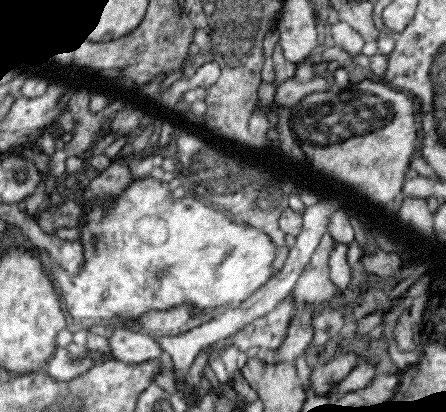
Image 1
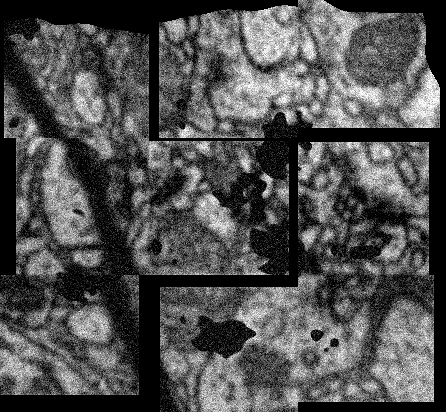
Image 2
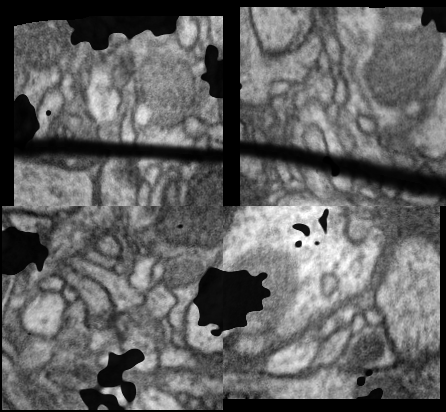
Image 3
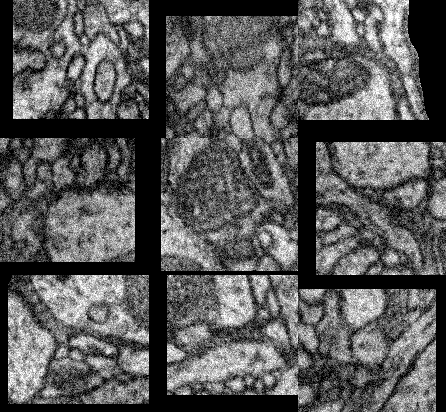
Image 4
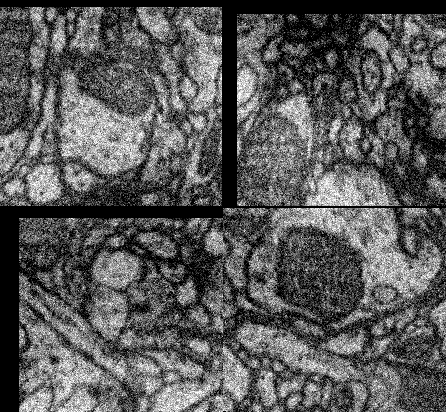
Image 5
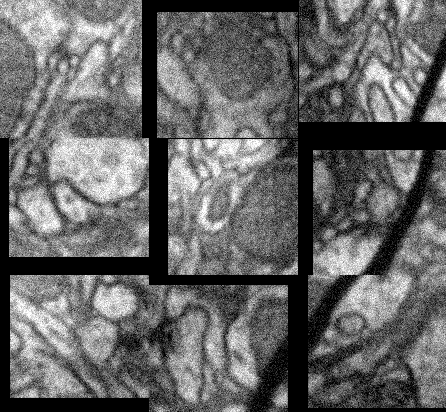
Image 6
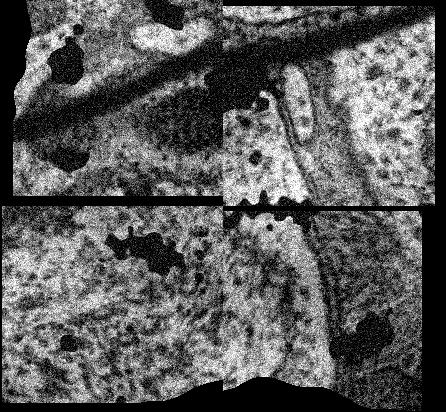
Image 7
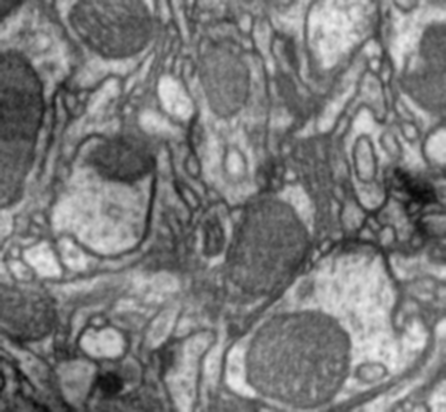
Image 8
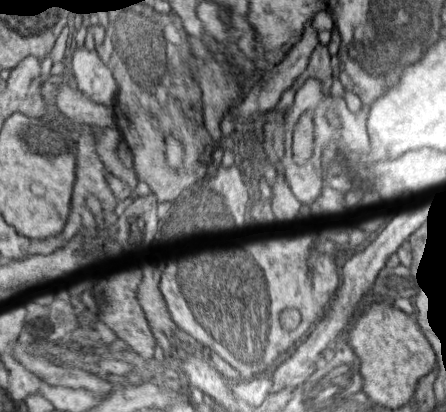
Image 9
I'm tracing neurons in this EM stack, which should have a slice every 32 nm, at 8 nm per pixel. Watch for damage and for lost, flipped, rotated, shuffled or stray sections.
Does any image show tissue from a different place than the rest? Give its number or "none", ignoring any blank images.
7

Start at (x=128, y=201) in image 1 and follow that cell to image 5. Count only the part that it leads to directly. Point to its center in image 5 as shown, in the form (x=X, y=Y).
(x=323, y=264)

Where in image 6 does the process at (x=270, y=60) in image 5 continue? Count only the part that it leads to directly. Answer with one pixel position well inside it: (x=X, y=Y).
(x=280, y=117)

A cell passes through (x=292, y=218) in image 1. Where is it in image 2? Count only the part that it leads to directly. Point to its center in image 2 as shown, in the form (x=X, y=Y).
(x=176, y=369)

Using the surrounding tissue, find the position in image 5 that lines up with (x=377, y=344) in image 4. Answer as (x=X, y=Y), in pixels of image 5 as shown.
(x=102, y=310)

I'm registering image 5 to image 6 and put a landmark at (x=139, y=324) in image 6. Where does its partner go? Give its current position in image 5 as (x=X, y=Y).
(x=149, y=288)

